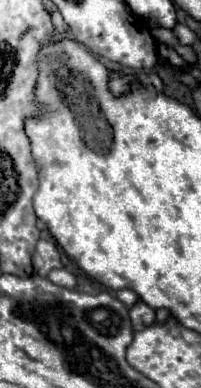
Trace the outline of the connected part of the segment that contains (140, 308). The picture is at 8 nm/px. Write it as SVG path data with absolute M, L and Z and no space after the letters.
M136 301L130 309L130 319L134 331L140 331L140 327L150 327L154 323L154 309L148 307L144 301Z

